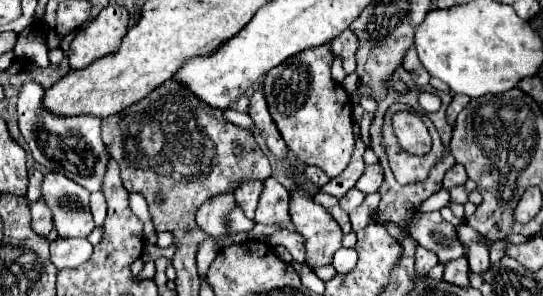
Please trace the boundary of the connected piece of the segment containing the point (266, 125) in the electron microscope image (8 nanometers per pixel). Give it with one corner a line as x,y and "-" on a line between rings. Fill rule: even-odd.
258,84
258,88
254,90
252,98
250,98
250,106
248,106
248,114
252,116
258,132
264,136
268,148
272,154
276,154
278,158
284,158
288,148
268,112
268,104
266,104
266,96
264,96
264,84

